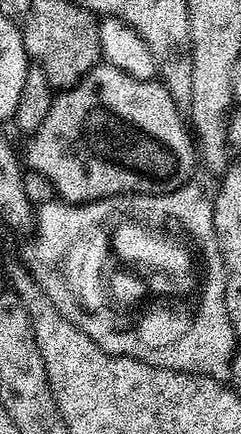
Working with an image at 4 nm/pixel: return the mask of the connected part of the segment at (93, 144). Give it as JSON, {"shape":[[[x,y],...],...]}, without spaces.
{"shape":[[[98,64],[89,72],[77,86],[71,90],[61,90],[52,99],[50,113],[46,120],[42,120],[42,128],[38,128],[27,139],[28,147],[22,150],[22,158],[27,169],[42,172],[50,184],[54,184],[57,195],[63,201],[75,202],[97,202],[99,198],[119,198],[121,194],[165,194],[176,190],[180,186],[189,185],[192,169],[198,166],[198,151],[194,145],[193,135],[186,125],[185,115],[174,104],[170,92],[166,92],[163,82],[159,80],[138,80],[134,76],[126,76],[118,68],[107,64]]]}

